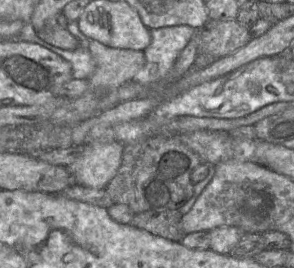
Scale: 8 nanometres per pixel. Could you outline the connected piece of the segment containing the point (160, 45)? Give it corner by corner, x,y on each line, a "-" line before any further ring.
189,25
151,29
151,43
144,50
146,63
133,80
146,87
155,87
164,81
195,32

